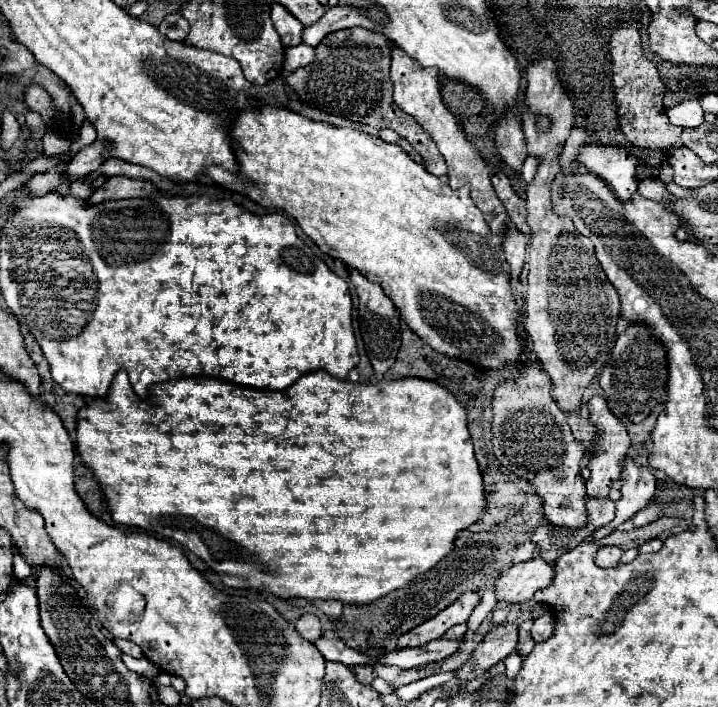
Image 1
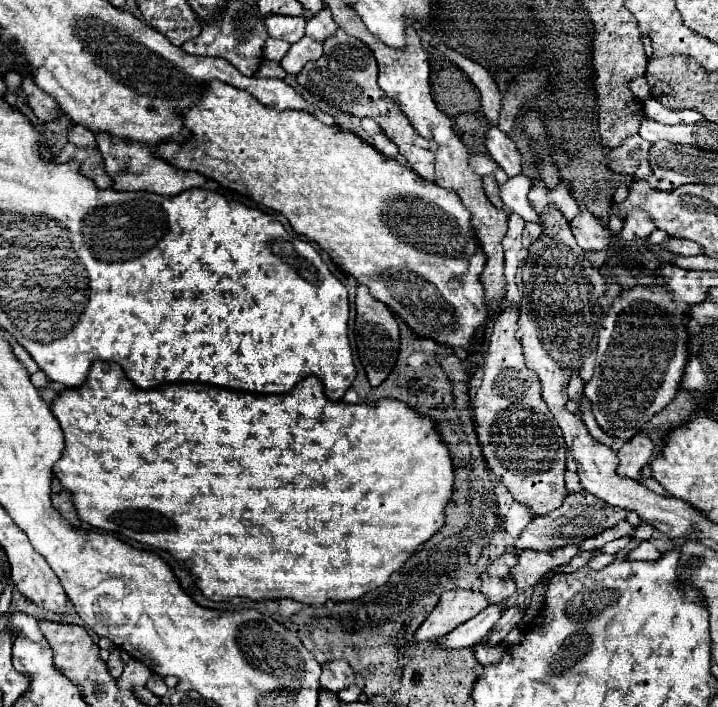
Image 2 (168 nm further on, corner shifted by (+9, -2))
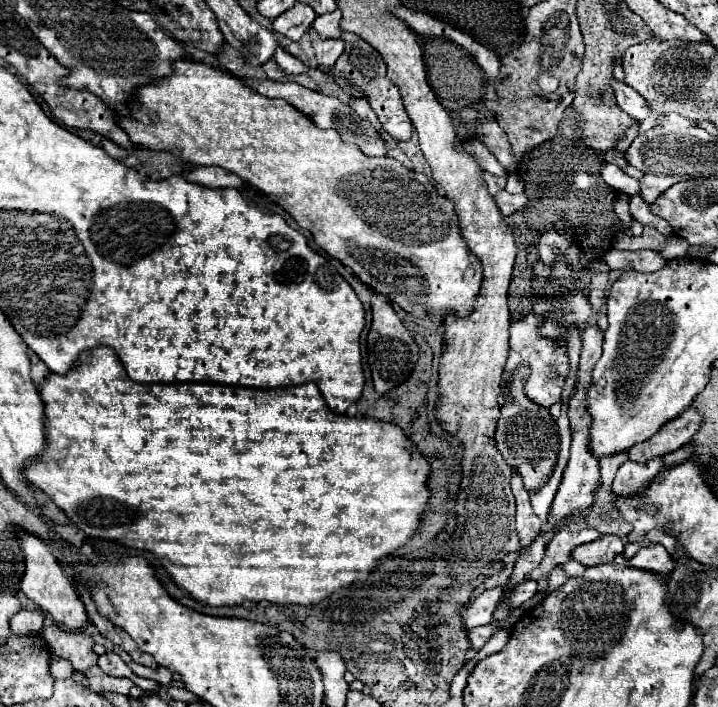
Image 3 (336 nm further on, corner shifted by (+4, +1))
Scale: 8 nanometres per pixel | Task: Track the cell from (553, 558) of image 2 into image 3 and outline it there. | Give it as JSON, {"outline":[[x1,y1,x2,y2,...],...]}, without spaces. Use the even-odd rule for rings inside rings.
{"outline":[[579,519,569,527,561,527,559,533,545,547,545,557,543,557,541,565,537,565,537,571,533,571,527,579,533,579,533,581,543,579,551,571,551,567,571,561,575,547,579,547,583,543,589,543,589,541,595,541,597,537,601,537,599,531,587,527]]}

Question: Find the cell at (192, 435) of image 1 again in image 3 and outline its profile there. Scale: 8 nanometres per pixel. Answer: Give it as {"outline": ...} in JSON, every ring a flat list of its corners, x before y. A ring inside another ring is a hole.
{"outline":[[95,347,83,351,77,365,67,375,51,373,39,385,45,403,47,447,25,467,25,479,45,491,67,517,85,531,87,537,103,537,119,541,121,545,151,551,161,565,167,567,173,581,191,597,213,607,241,605,243,601,271,601,271,603,299,603,311,605,329,597,337,589,345,589,355,581,363,581,379,565,379,561,411,541,421,527,421,515,429,503,431,489,427,485,431,463,407,435,391,421,377,421,369,417,349,417,333,413,315,383,303,383,281,389,249,389,209,383,153,383,143,385,127,377,117,353,109,347]]}

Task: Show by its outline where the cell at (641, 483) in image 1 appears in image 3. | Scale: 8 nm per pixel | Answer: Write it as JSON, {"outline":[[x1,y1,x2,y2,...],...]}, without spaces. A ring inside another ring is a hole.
{"outline":[[689,407,679,417,663,425,653,437,649,437,649,441,633,445,627,451,629,459,637,463,647,463,653,457,661,457,665,453,681,449,685,443,689,443,691,435,699,429,697,425,701,425,701,415]]}

